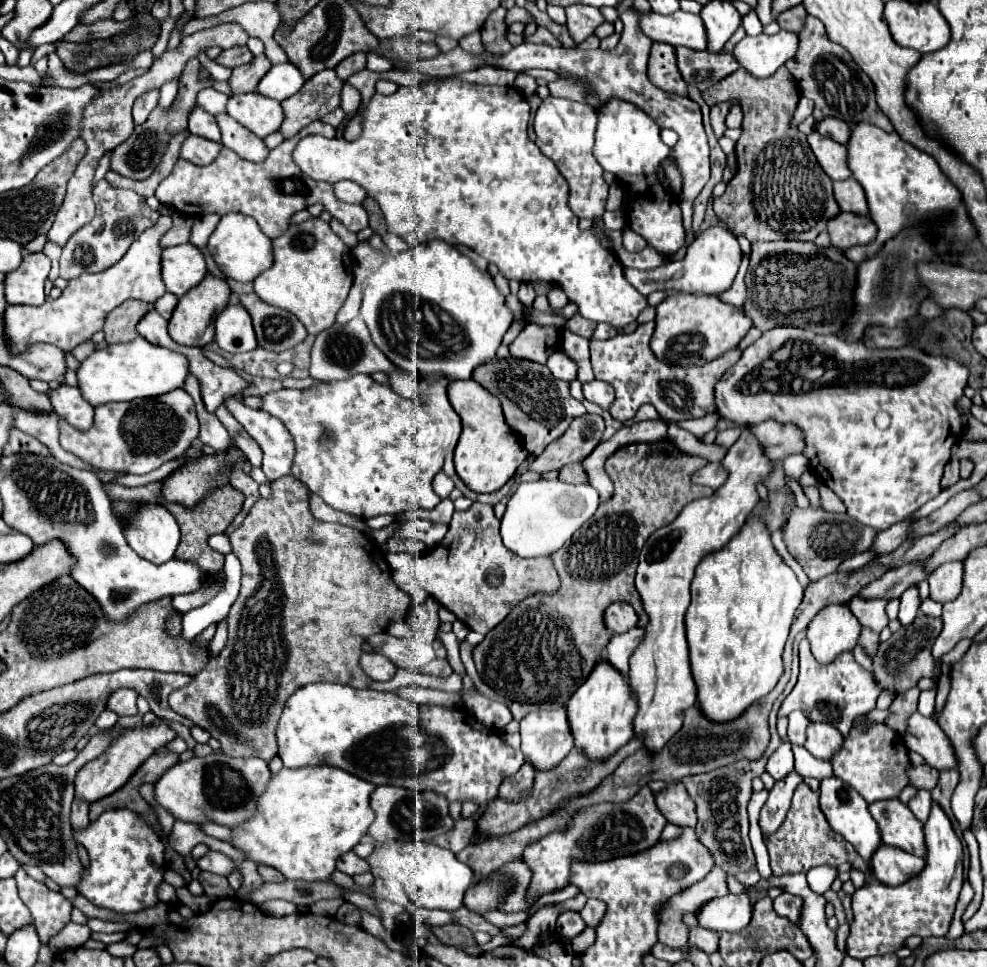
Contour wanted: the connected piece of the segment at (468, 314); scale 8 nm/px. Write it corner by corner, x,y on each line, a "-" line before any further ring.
430,240
390,256
366,280
360,316
374,344
398,368
408,372
440,372
448,380
468,380
478,364
492,360
504,332
512,324
512,314
504,304
504,296
496,290
490,272
480,272
472,260
442,240

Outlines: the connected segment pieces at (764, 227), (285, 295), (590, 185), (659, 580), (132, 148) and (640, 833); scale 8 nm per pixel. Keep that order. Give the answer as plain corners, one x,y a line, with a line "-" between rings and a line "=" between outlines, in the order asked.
786,66
776,70
776,74
768,78
756,78
748,74
744,68
736,70
734,74
728,74
714,86
702,92
704,102
710,107
718,102
726,100
740,100
740,106
746,116
744,132
740,140
736,142
736,158
738,158
738,172
728,182
726,192
720,198
714,198
714,212
718,220
722,220
728,230
736,236
748,238
752,244
760,240
816,240
816,236
826,230
826,222
840,214
840,206
832,192
832,180
826,176
826,172
820,168
816,156
812,154
806,136
802,132
792,130
788,126
788,118
792,118
796,104
800,100
798,86
788,72
=
310,218
288,228
274,242
274,266
254,280
254,292
268,304
292,312
316,336
334,324
338,310
348,298
354,282
350,248
332,232
322,218
=
548,96
542,100
536,118
534,118
534,132
536,132
536,144
538,148
550,158
554,160
554,164
558,166
558,170
562,172
562,176
566,178
568,186
570,186
570,208
578,218
588,218
592,220
592,232
596,234
596,238
600,240
600,244
604,246
604,250
608,250
612,256
618,256
616,246
612,244
612,240
608,238
608,234
594,224
596,218
602,218
606,212
606,198
608,198
608,184
604,182
602,174
602,166
596,162
592,148
594,148
594,132
596,132
596,114
592,108
580,104
578,102
570,102
570,100
562,100
562,98
554,98
=
744,424
738,442
734,442
720,462
728,478
710,496
690,502
680,516
656,530
640,552
636,572
636,588
642,596
644,610
650,616
646,638
630,658
628,680
638,696
638,714
634,718
634,732
646,734
644,744
648,750
660,750
664,742
682,726
682,710
696,704
696,684
690,670
690,652
686,642
684,614
690,604
690,582
698,562
722,548
746,522
750,512
760,502
758,484
764,484
774,470
774,462
764,456
760,442
752,434
752,426
=
190,58
182,76
180,76
180,82
178,82
178,94
176,94
176,100
172,102
170,108
160,108
156,106
148,120
142,124
142,126
136,126
132,136
122,142
118,148
112,150
112,170
116,170
118,174
126,176
126,178
134,178
134,180
146,180
152,176
152,172
156,170
156,166
160,164
160,158
164,156
166,148
168,148
168,142
172,136
176,136
178,132
186,130
186,124
188,124
188,112
192,110
192,106
196,104
196,94
210,86
210,80
206,82
200,82
198,80
198,70
200,70
200,60
198,58
=
642,786
628,802
604,802
578,810
572,814
564,830
546,834
526,846
522,860
532,872
532,882
528,886
526,898
540,900
546,894
564,890
570,884
570,870
574,862
608,862
648,850
660,840
664,826
666,818
656,808
654,794
648,786

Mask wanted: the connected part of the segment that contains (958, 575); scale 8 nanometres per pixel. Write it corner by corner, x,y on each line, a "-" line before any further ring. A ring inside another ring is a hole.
946,562
938,566
930,576
930,598
946,604
954,600
962,590
962,562

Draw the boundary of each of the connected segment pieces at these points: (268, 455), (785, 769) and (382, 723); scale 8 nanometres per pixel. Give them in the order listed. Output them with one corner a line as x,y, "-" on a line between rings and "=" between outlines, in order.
232,396
224,400
224,406
230,410
230,414
244,426
244,430
260,444
262,452
264,452
264,460
262,460
262,470
270,480
278,480
282,476
292,474
292,464
294,464
294,454
296,454
296,444
292,440
292,434
284,428
284,424
274,418
272,414
268,414
266,410
258,410
258,408
250,408
244,404
242,396
=
784,742
770,758
768,758
768,766
766,770
772,774
774,780
782,780
786,778
792,770
794,770
794,756
790,750
790,744
=
308,684
296,690
284,706
280,724
276,728
278,756
284,768
302,768
310,764
340,766
358,778
370,780
376,786
404,786
412,790
434,790
454,800
474,800
476,804
490,802
498,796
498,786
506,776
512,776
524,762
520,750
506,746
496,730
478,722
472,714
450,710
442,706
418,706
394,692
356,690
344,684

